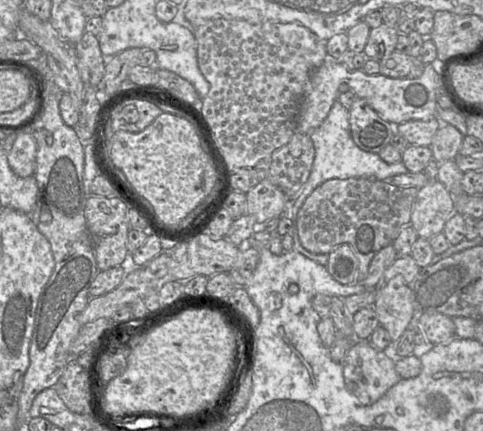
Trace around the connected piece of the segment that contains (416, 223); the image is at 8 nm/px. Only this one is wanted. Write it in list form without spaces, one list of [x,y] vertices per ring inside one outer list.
[[[430,180],[417,191],[410,226],[418,237],[429,240],[443,232],[445,223],[454,212],[454,197],[442,183]]]

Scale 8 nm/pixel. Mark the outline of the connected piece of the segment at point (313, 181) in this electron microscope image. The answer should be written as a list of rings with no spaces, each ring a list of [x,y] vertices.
[[[338,99],[321,125],[312,130],[309,136],[315,148],[315,157],[309,178],[297,196],[289,200],[287,211],[281,217],[287,217],[293,221],[306,198],[328,180],[366,178],[387,181],[395,175],[408,172],[401,161],[393,164],[386,163],[378,154],[364,151],[356,145],[350,132],[349,110]]]

